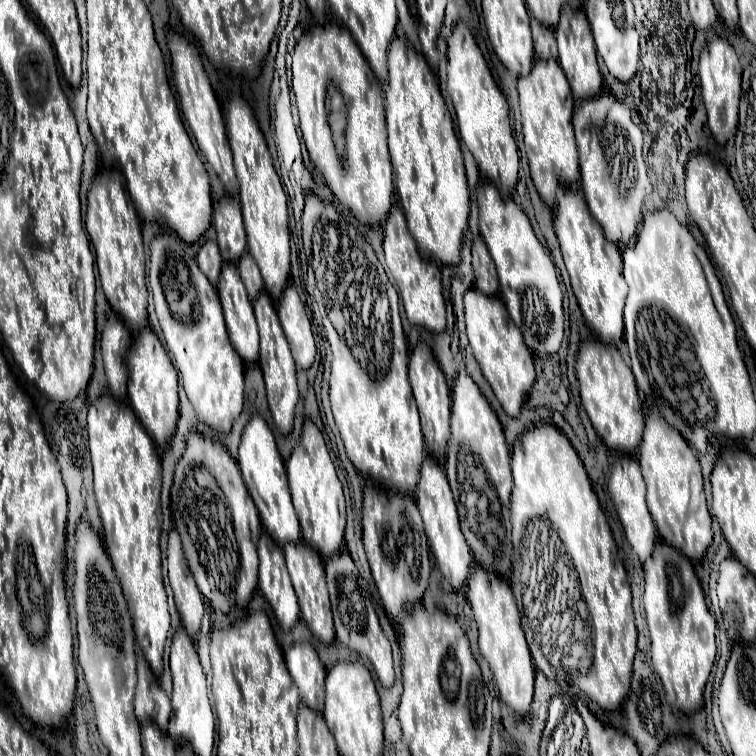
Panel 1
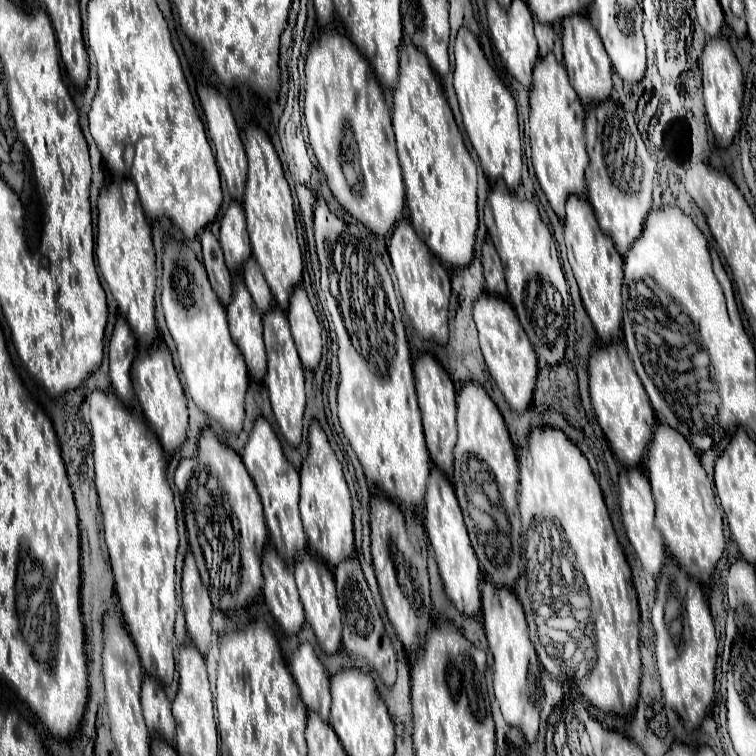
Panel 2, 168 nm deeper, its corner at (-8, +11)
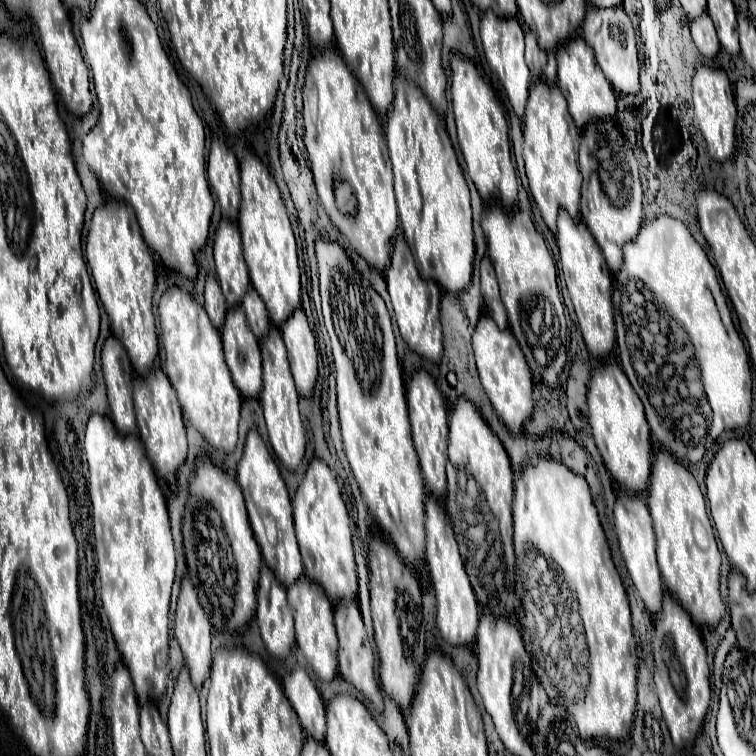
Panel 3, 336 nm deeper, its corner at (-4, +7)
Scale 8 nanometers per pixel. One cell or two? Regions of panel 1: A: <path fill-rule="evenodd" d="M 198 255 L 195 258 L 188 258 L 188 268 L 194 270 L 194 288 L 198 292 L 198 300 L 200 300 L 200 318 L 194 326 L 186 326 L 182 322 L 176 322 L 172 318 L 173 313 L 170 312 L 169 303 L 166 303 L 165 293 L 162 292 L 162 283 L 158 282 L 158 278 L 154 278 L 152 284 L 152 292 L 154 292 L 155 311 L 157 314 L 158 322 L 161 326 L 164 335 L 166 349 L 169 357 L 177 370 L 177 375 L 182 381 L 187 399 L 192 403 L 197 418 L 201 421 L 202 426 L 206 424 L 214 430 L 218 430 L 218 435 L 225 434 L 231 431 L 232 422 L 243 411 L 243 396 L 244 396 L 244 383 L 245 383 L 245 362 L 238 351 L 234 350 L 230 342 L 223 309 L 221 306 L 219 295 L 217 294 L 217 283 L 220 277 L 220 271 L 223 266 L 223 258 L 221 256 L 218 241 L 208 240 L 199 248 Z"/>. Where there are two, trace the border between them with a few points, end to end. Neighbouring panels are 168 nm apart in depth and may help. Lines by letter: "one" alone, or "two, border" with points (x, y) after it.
A: two, border (195, 258), (199, 269), (215, 288)

